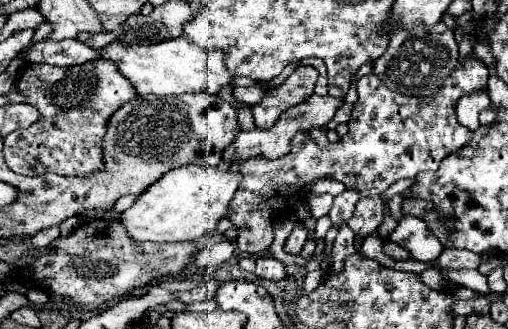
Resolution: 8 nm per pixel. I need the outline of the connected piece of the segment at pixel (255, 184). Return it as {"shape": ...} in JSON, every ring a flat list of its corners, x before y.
{"shape":[[467,55,463,59,459,57,457,67,453,69,453,75,449,75,449,79,445,79,445,83,441,83,441,87,437,89,437,95,433,95,433,97,397,95,397,93,389,91,377,75,369,73,359,79,359,89,357,89,359,101,355,103,351,119,347,123,349,131,337,143,319,147,311,139,309,133,299,131,293,137,291,151,283,159,277,159,277,161,247,159,247,161,231,163,231,171,239,171,243,175,243,181,239,183,239,189,235,191,235,197,233,197,233,203,229,205,229,215,227,215,227,219,237,229,237,241,235,241,237,249,241,253,249,253,249,255,269,249,269,245,273,241,273,221,293,213,295,207,303,201,303,193,305,193,307,185,315,183,317,179,325,179,325,177,335,179,335,181,345,183,349,189,357,191,361,197,375,197,375,195,381,195,391,183,395,183,403,177,413,179,421,171,437,171,443,157,461,149,472,139,473,132,457,121,455,112,457,101,465,95,471,95,477,91,487,91,487,79,489,79,489,73,487,73,485,63,479,61,475,55]]}

